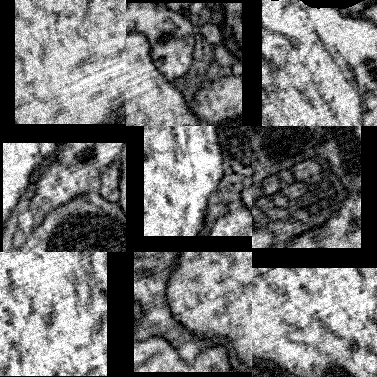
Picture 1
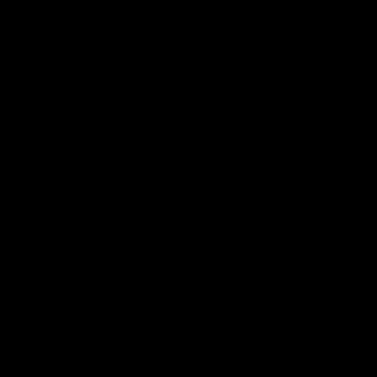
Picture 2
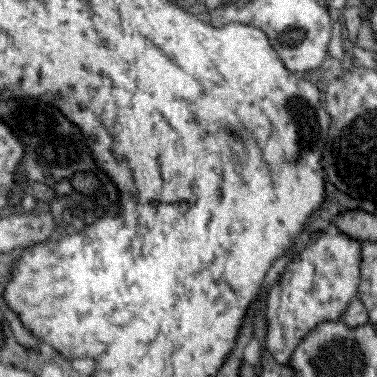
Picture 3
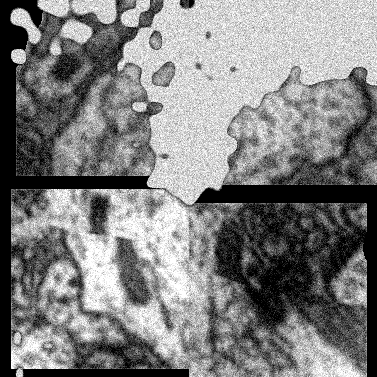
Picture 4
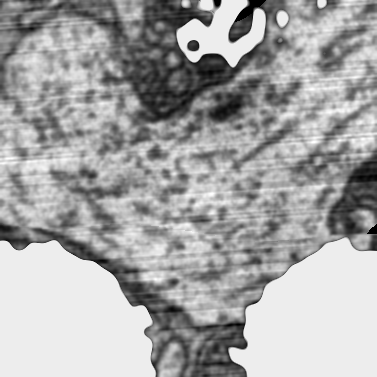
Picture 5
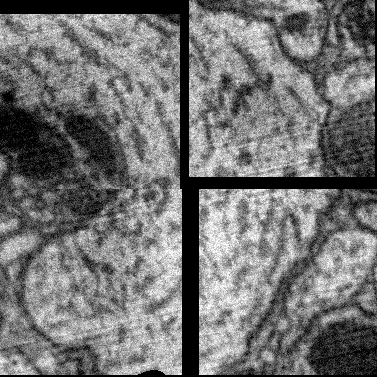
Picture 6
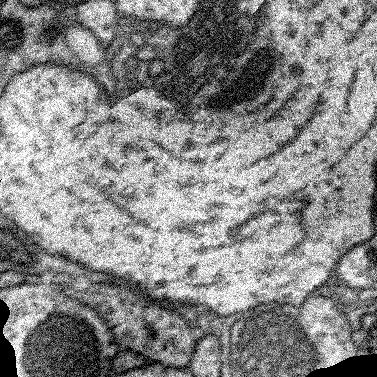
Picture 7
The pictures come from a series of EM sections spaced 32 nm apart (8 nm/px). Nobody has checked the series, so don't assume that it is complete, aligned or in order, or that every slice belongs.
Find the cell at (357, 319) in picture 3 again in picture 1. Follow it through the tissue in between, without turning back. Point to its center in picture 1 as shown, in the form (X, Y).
(109, 191)

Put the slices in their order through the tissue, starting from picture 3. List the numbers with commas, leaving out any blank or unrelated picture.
3, 5, 6, 7, 1, 4

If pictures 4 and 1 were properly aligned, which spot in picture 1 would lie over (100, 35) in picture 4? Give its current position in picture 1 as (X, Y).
(63, 190)

